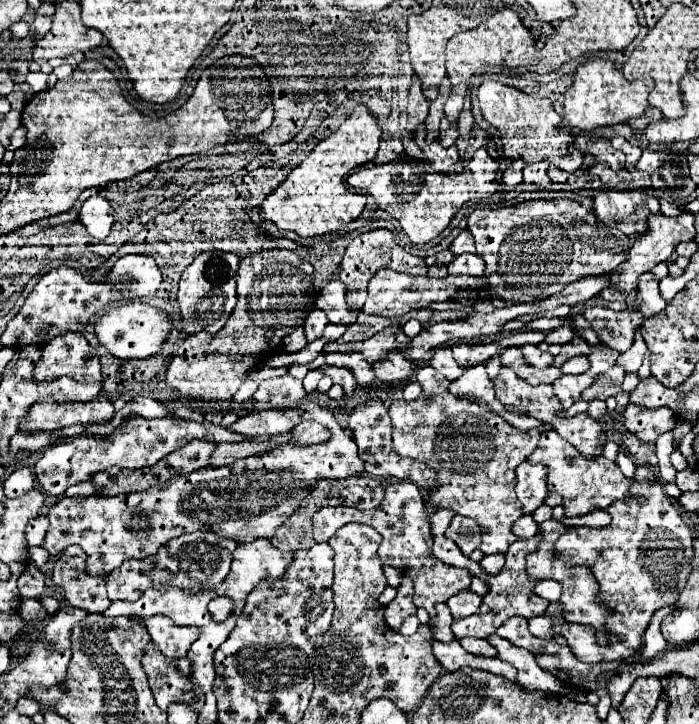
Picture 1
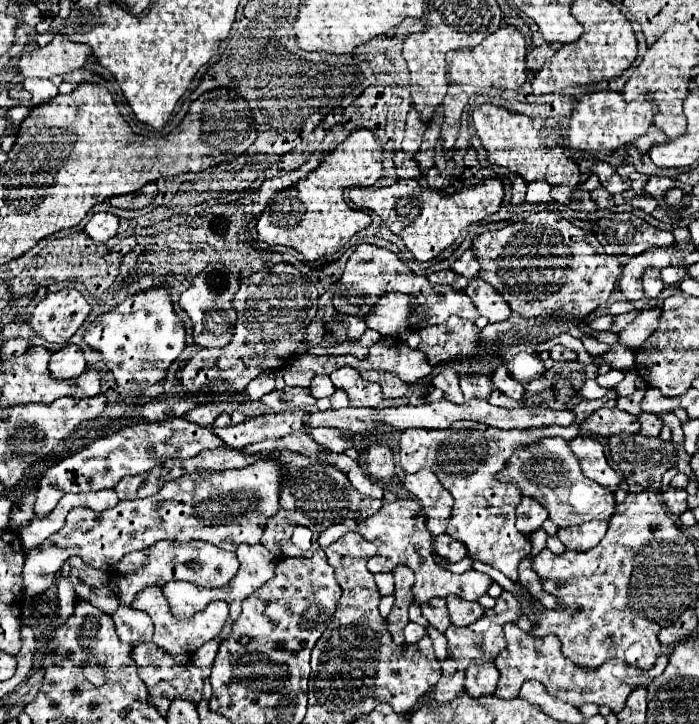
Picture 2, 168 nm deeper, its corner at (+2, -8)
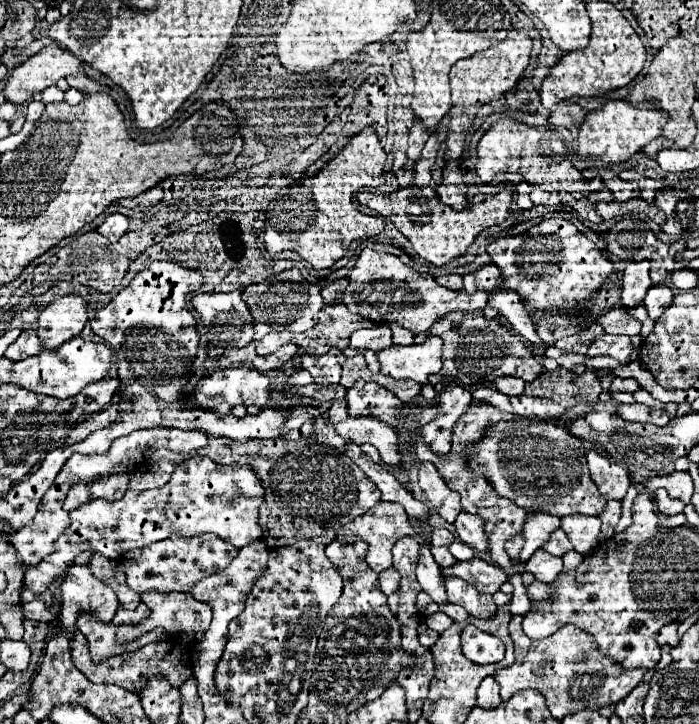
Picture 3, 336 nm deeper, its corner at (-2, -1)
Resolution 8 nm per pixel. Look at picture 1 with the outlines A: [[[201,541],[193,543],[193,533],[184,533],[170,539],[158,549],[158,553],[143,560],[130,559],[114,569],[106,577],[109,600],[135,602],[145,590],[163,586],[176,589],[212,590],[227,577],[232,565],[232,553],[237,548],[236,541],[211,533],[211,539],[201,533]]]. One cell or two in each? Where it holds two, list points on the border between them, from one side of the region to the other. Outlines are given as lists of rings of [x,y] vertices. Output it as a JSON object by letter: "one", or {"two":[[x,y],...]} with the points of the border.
{"A":"one"}

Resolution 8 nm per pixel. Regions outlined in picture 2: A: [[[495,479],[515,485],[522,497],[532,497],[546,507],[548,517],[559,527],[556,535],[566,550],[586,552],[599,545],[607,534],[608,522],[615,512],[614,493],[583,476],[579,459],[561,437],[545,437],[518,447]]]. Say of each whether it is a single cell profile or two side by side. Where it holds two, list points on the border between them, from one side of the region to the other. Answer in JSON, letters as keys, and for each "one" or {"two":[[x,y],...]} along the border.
{"A":{"two":[[608,521],[592,519],[580,524],[559,528]]}}

